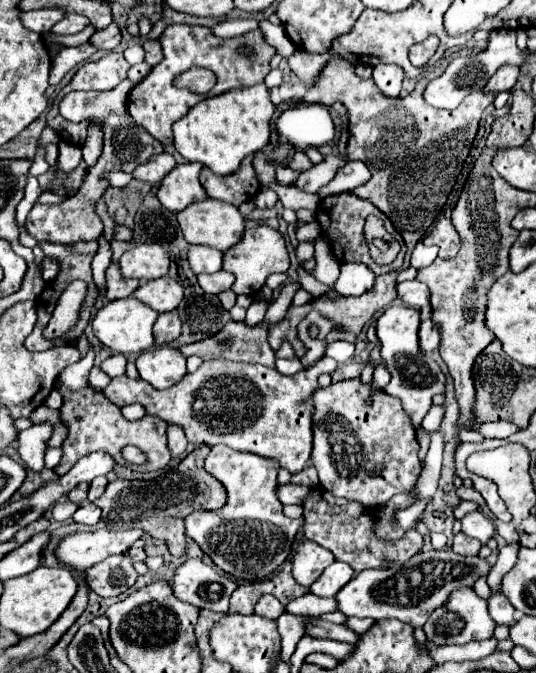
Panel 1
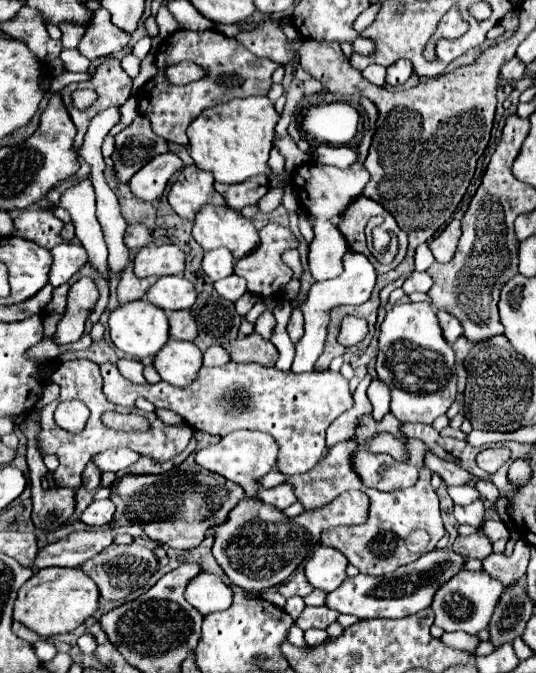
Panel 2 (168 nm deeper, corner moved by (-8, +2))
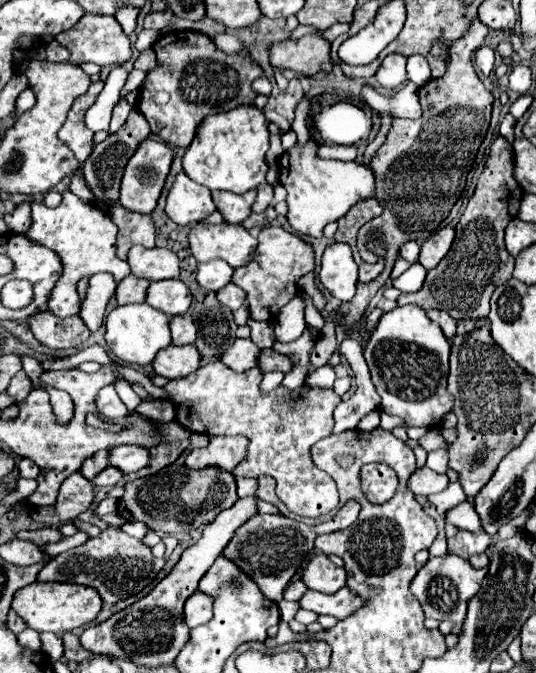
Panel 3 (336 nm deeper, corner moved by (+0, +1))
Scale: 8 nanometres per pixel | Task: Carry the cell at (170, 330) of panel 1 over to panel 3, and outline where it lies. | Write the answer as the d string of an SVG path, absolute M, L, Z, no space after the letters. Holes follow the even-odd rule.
M176 315L170 321L174 345L190 345L196 341L196 325L190 315Z

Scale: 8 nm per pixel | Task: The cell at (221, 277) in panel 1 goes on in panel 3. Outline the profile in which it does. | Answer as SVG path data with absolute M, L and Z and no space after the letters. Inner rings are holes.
M230 283L228 287L224 287L224 291L218 291L216 295L218 295L218 301L222 305L226 305L228 309L232 309L232 311L240 309L244 305L244 301L246 301L244 291L240 291L240 287L236 287L234 283Z

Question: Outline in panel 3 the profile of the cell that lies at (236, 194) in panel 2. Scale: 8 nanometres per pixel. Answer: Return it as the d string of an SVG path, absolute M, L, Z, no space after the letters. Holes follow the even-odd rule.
M214 191L212 193L216 209L222 213L224 221L230 225L242 223L250 215L250 207L256 199L256 191L248 191L244 195L232 195L228 191Z

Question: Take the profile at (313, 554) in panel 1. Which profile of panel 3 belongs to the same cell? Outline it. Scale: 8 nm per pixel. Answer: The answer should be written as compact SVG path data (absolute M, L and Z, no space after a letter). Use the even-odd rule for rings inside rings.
M314 555L302 575L304 583L320 593L336 593L346 585L346 573L344 569L336 567L326 555Z

